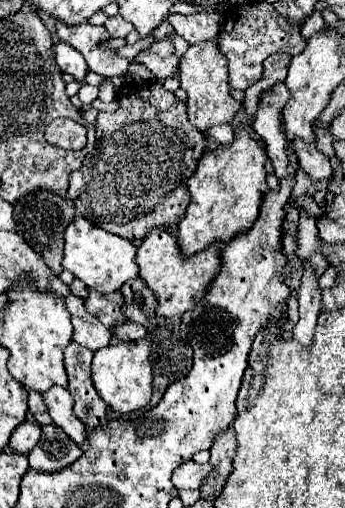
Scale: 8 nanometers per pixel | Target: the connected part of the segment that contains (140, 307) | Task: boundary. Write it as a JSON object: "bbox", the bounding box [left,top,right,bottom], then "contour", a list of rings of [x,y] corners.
{"bbox":[121,279,157,323],"contour":[[[131,279],[121,287],[125,297],[125,315],[135,323],[147,323],[147,315],[155,315],[157,301],[153,299],[151,289],[141,279]]]}

